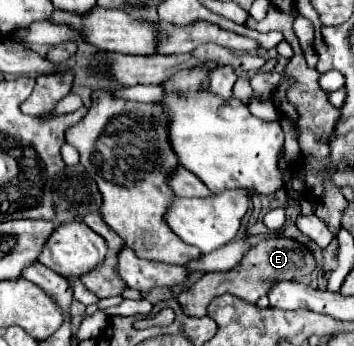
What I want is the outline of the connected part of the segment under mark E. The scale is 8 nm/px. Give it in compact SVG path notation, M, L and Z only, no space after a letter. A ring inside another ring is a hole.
M267 239L251 247L243 259L239 261L237 267L229 271L213 271L213 273L203 273L195 283L187 285L185 289L179 291L177 301L183 309L183 313L193 315L193 317L203 317L207 315L207 305L211 303L211 297L219 297L223 293L231 293L235 297L241 297L243 301L257 303L259 297L267 295L269 287L273 281L299 281L305 275L315 271L315 261L313 255L307 251L307 247L299 245L297 241L291 239Z

